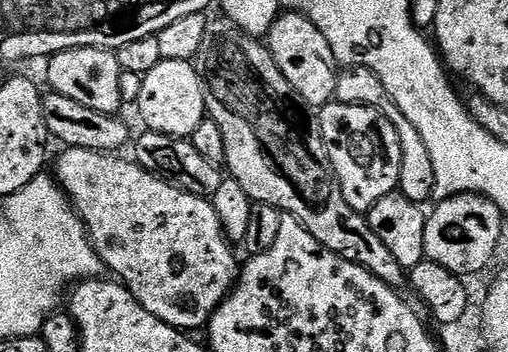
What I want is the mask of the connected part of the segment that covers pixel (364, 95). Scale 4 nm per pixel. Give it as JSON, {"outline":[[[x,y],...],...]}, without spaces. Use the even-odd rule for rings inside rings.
{"outline":[[[347,67],[338,72],[334,99],[348,105],[371,107],[384,117],[388,117],[388,121],[392,121],[392,125],[396,129],[396,137],[400,137],[400,157],[402,158],[398,191],[404,197],[408,197],[408,201],[419,205],[425,204],[425,199],[429,200],[434,194],[434,182],[436,181],[428,145],[424,145],[424,137],[420,137],[416,125],[412,125],[412,121],[408,121],[408,117],[404,117],[404,113],[400,113],[400,105],[396,105],[396,101],[392,101],[392,97],[388,93],[388,89],[384,89],[384,81],[380,81],[380,77],[376,77],[376,73],[372,73],[372,69],[367,67]]]}

